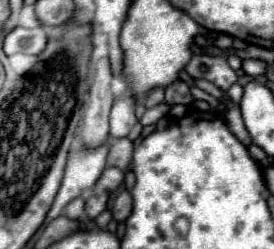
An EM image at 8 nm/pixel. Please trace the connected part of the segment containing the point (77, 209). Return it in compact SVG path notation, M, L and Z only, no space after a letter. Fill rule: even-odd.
M75 198L73 202L67 204L65 216L69 216L69 218L81 218L85 214L85 208L83 206L85 206L85 200L83 198Z

